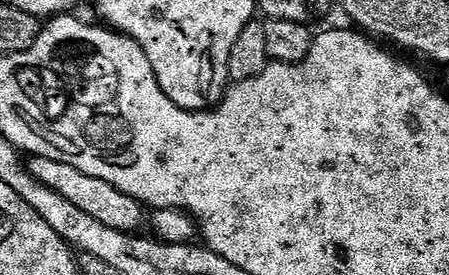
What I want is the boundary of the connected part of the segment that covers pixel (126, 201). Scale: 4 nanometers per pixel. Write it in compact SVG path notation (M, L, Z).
M31 157L29 168L31 174L41 183L45 183L50 189L57 191L59 195L69 199L77 207L81 207L81 211L85 211L85 215L93 215L93 219L105 223L105 227L113 227L113 231L135 233L140 230L138 228L142 223L143 225L145 223L147 213L145 207L139 201L133 199L132 196L125 195L117 187L113 187L113 183L105 183L105 179L97 179L93 175L85 175L85 171L81 171L78 165L61 163L57 159Z

